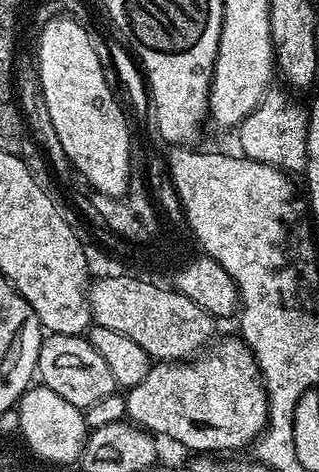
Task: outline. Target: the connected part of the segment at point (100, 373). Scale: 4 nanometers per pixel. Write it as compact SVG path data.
M48 334L41 337L35 373L46 388L58 392L62 400L70 400L70 404L81 408L94 406L104 397L115 394L118 390L106 360L102 360L102 356L94 352L87 337L79 334L74 336Z

